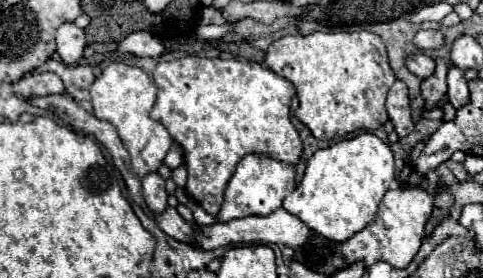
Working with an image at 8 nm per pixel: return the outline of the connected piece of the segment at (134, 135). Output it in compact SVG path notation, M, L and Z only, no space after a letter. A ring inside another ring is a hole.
M111 62L101 76L91 84L91 104L93 114L99 120L107 120L117 128L119 138L123 140L129 156L131 156L131 170L143 178L151 172L157 172L163 164L167 150L173 144L173 138L165 130L163 124L149 118L149 112L155 104L157 88L153 80L135 66L127 66L123 62Z

